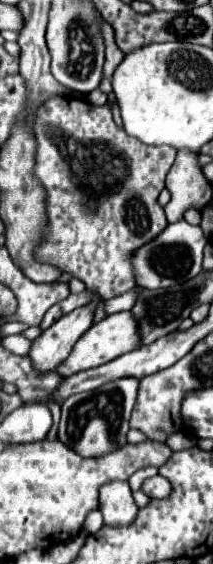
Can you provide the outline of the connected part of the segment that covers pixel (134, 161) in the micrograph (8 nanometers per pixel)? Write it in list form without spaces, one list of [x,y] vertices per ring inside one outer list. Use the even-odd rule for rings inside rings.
[[[75,97],[49,99],[45,103],[45,107],[29,121],[29,127],[33,127],[33,133],[37,135],[37,167],[35,167],[35,171],[37,171],[37,177],[41,177],[41,183],[49,195],[47,197],[47,203],[49,203],[49,237],[47,237],[47,243],[37,249],[37,259],[45,261],[45,263],[53,263],[53,265],[61,267],[61,271],[71,273],[73,277],[81,279],[89,291],[97,291],[103,299],[111,299],[111,297],[117,297],[117,295],[133,289],[137,285],[137,279],[133,273],[133,263],[131,263],[133,253],[139,247],[143,247],[145,243],[153,241],[169,225],[161,205],[157,203],[157,197],[165,187],[165,175],[169,173],[177,151],[173,151],[173,147],[149,147],[149,145],[141,143],[139,139],[133,139],[131,135],[127,135],[125,129],[113,121],[113,113],[111,113],[109,103],[93,105],[87,99],[75,99]]]

